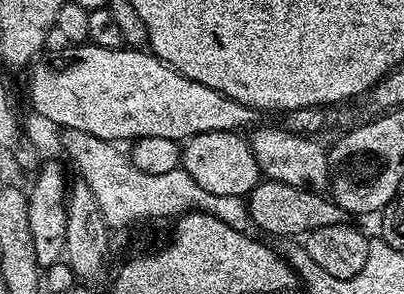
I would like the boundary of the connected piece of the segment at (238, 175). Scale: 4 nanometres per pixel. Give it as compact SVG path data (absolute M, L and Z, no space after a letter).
M208 132L190 136L184 141L181 150L181 167L187 174L191 174L191 178L195 178L195 182L199 182L199 186L203 186L203 190L224 196L235 194L248 197L255 185L263 179L253 148L248 139L237 132Z

